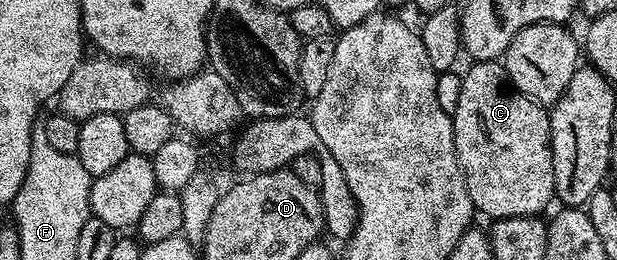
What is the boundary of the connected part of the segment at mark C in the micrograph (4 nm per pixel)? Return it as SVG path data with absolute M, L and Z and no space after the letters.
M474 61L467 73L461 74L462 86L460 87L460 103L456 103L456 111L452 115L454 123L454 146L458 156L458 165L466 177L468 195L472 199L475 210L479 214L487 213L490 219L499 217L537 217L543 211L542 208L551 200L555 200L554 192L554 168L552 167L552 147L550 146L550 115L543 106L530 97L519 93L517 89L508 84L505 64L498 61Z

